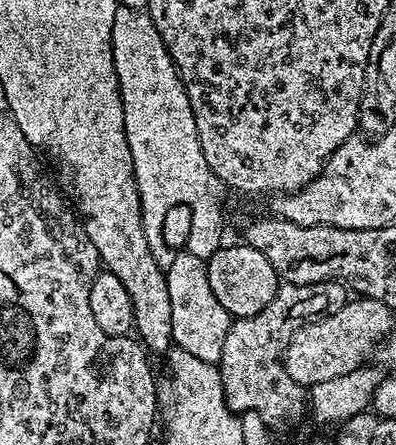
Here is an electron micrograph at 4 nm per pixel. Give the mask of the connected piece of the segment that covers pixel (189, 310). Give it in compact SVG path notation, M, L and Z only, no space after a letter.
M179 250L166 267L168 297L172 302L172 329L175 346L205 362L217 364L223 354L224 340L232 316L214 297L207 273L207 262L186 250Z

